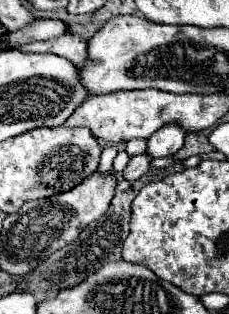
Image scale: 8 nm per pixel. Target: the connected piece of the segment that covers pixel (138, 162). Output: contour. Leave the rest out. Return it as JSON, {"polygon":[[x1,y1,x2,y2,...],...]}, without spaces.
{"polygon":[[136,155,136,157,132,157,128,161,128,165,122,171,122,175,124,175,126,181,136,181,142,175,146,175,148,169,150,169,150,159,146,159,146,155]]}

